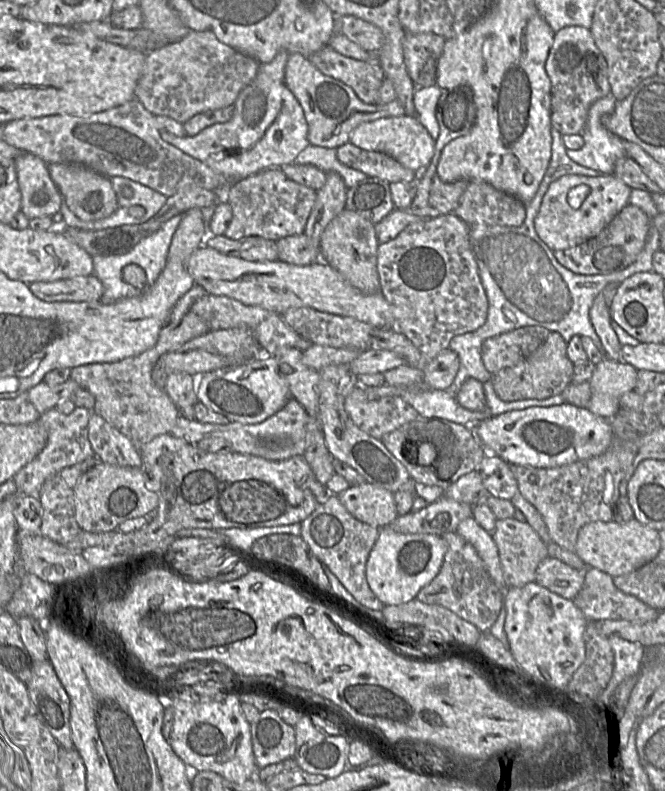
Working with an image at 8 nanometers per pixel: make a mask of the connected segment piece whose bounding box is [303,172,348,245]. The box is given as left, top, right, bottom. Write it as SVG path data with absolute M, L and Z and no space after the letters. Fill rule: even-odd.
M326 173L326 182L316 191L315 204L303 232L315 245L320 244L321 235L329 222L345 208L347 190L338 173Z

